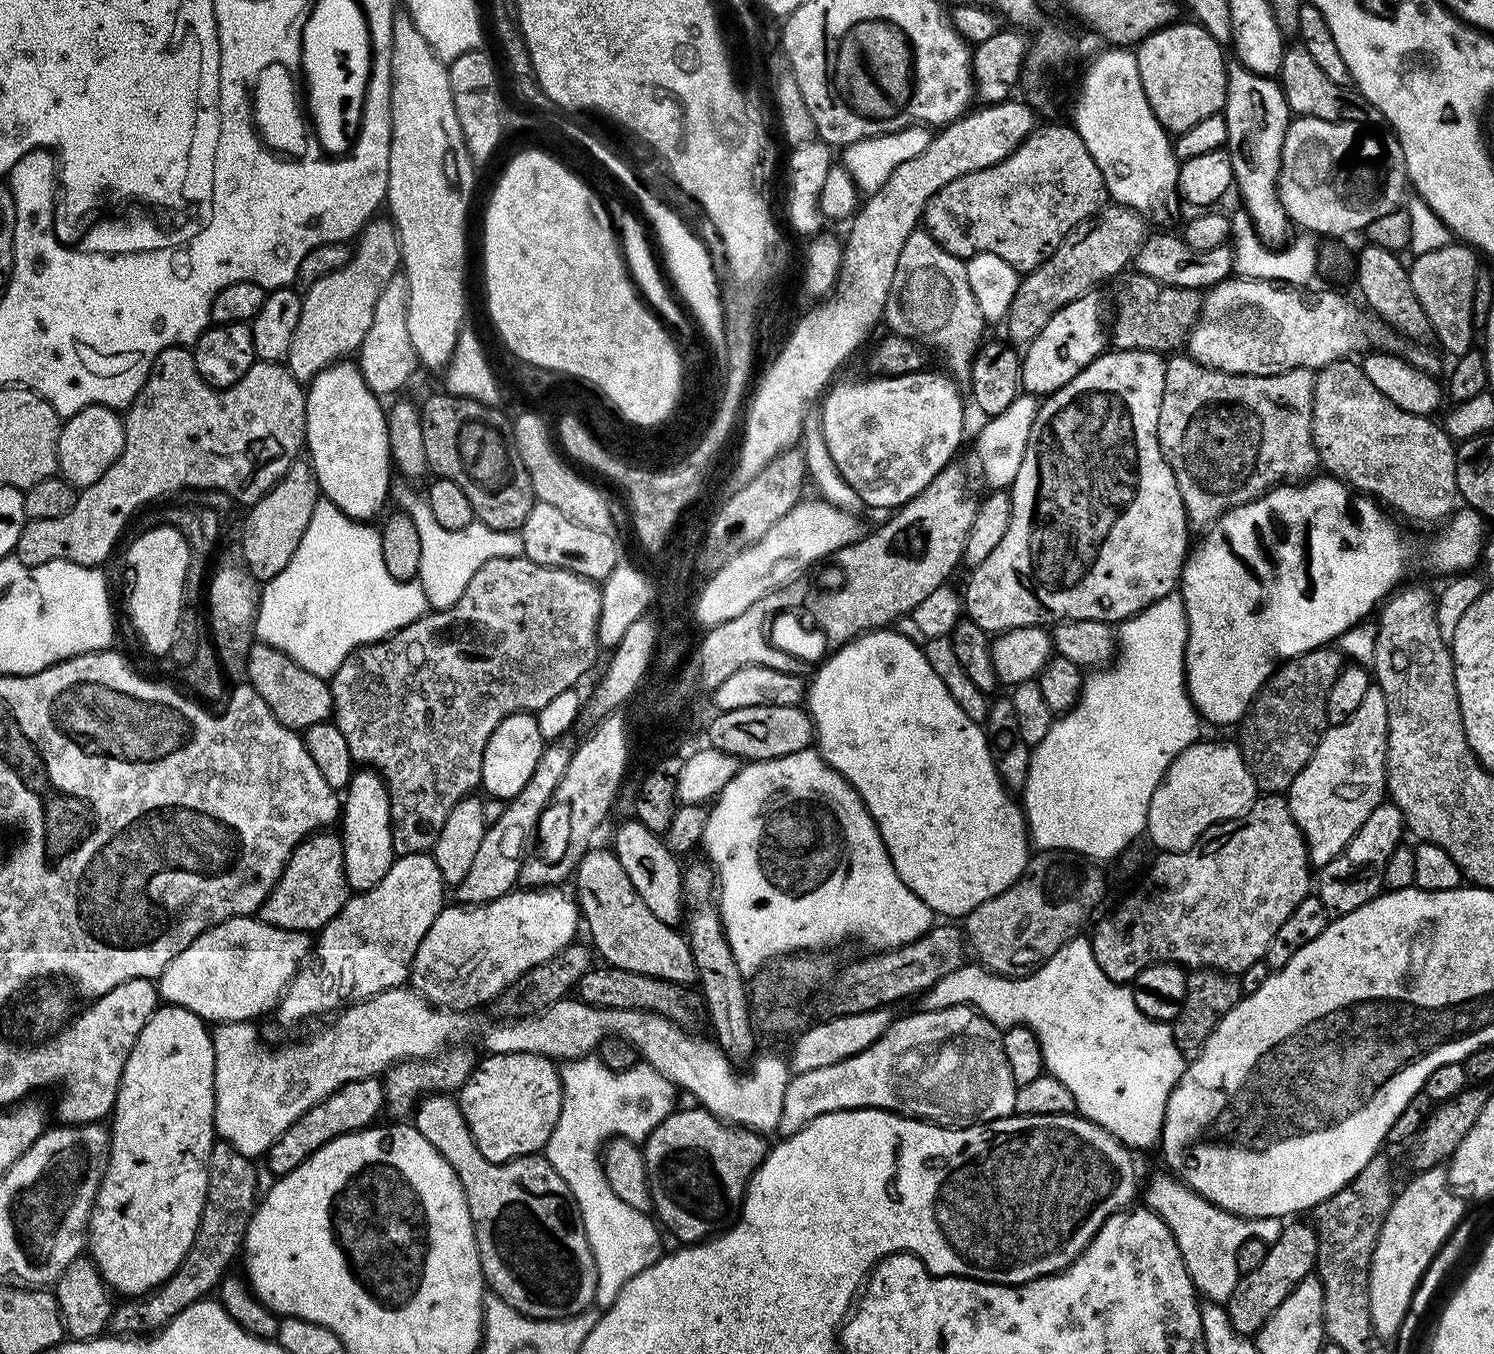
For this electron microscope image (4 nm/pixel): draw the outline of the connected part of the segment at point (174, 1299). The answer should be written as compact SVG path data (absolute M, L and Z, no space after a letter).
M223 1142L213 1144L208 1163L206 1202L198 1226L198 1234L178 1270L146 1296L117 1303L108 1320L108 1328L116 1334L151 1334L165 1328L186 1306L205 1299L208 1292L224 1279L232 1259L237 1259L244 1243L244 1235L258 1203L258 1168L247 1156L238 1154L234 1146Z

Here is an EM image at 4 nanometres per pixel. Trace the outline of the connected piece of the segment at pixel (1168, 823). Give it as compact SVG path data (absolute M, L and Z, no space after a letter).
M1235 743L1191 744L1186 750L1182 750L1182 754L1178 754L1178 758L1174 758L1174 762L1170 762L1162 782L1158 782L1154 790L1154 798L1150 798L1147 839L1152 839L1153 846L1160 852L1184 852L1200 841L1200 835L1206 829L1221 824L1223 820L1243 816L1256 799L1258 799L1256 779L1253 778L1252 771L1246 766L1244 756Z

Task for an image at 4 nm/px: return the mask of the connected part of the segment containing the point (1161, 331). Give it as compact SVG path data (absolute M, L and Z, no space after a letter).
M1135 270L1129 271L1120 282L1120 289L1116 292L1116 313L1112 320L1110 316L1110 344L1113 349L1168 354L1176 350L1171 348L1179 344L1181 347L1187 341L1203 306L1201 289L1163 284Z

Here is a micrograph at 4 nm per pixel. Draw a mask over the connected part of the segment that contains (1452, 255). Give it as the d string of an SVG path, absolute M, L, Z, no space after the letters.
M1451 242L1441 249L1417 255L1408 268L1414 294L1426 310L1426 318L1432 324L1431 335L1452 355L1464 358L1471 348L1474 329L1471 324L1471 303L1478 269L1477 253L1463 242Z

